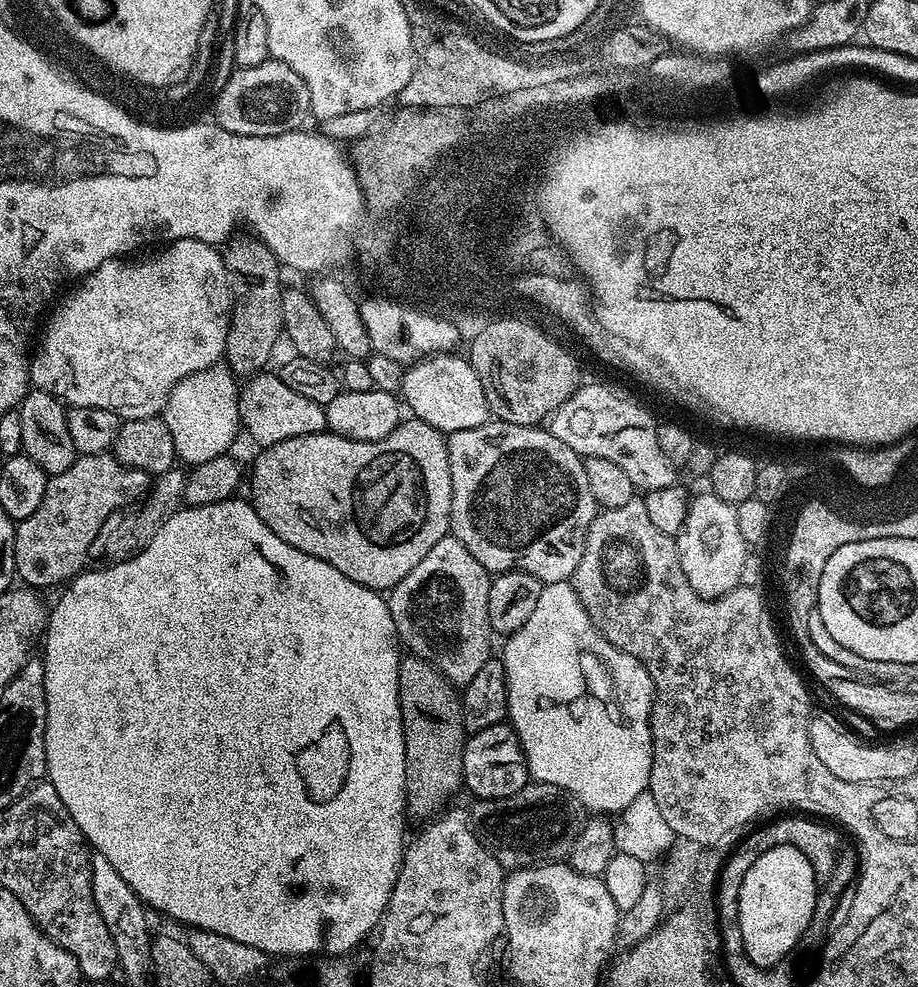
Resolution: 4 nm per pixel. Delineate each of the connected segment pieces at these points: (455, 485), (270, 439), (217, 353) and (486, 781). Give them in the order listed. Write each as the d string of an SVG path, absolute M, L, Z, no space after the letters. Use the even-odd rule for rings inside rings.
M489 419L487 424L474 426L470 430L458 430L447 433L448 461L450 462L450 482L452 483L452 513L450 514L450 532L478 558L480 565L489 574L501 572L525 572L534 578L538 578L541 584L553 584L563 580L571 581L576 572L578 562L582 562L582 550L586 542L586 534L590 522L594 522L598 505L594 494L590 494L590 485L586 482L586 470L584 460L566 442L558 442L554 434L540 426L518 426L505 420Z
M265 370L259 376L251 377L245 383L248 385L243 385L240 388L240 422L243 431L245 433L248 431L249 438L256 443L256 446L277 444L286 438L325 431L328 427L328 423L324 417L325 405L318 402L310 402L310 398L305 398L303 394L294 394L294 390L290 390L290 386L286 386L286 382L282 382L279 375L272 373L271 376L270 373L271 371Z
M174 240L167 246L161 247L153 256L145 260L132 260L136 258L117 258L102 262L89 272L75 285L72 296L64 300L64 305L52 316L44 337L40 340L40 349L35 349L30 360L30 380L39 391L49 392L56 396L65 405L81 408L105 408L114 414L118 414L121 421L134 418L150 418L160 416L163 413L166 402L178 382L198 370L206 370L221 363L225 348L228 347L228 329L232 326L232 281L227 266L224 264L223 255L213 245L201 240Z
M508 722L486 726L482 730L471 733L465 739L462 770L464 771L463 787L469 788L476 800L501 800L522 790L530 783L528 763L520 739Z

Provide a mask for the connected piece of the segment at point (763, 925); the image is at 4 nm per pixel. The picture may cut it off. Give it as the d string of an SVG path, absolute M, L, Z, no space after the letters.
M774 846L774 850L766 850L766 854L762 854L762 858L758 858L750 870L746 870L740 897L736 900L736 919L742 926L742 942L746 954L756 968L774 968L793 955L796 943L805 939L816 909L817 895L818 881L814 866L810 866L810 858L806 858L806 854L794 846Z

